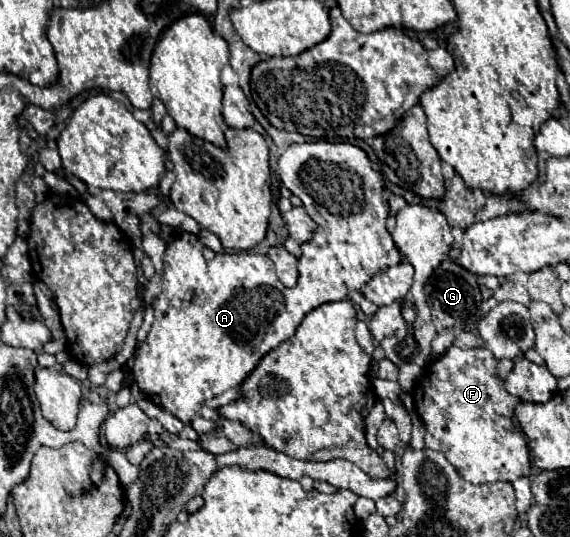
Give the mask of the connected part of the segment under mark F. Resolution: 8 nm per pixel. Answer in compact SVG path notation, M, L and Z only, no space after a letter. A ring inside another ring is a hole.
M450 346L446 354L430 366L428 376L412 392L416 410L426 428L426 448L442 452L446 460L458 470L458 474L472 484L486 484L496 480L512 482L520 476L532 474L526 438L520 430L512 428L514 406L520 400L504 390L504 384L502 384L502 378L498 376L496 366L498 366L498 360L486 348L478 346L478 348L462 350L458 346Z

